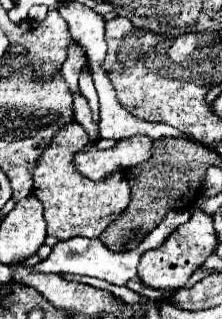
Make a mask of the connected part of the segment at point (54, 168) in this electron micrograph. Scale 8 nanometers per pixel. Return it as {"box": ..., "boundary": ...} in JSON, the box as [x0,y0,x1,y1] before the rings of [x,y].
{"box":[33,122,129,240],"boundary":[[[69,122],[55,132],[51,144],[43,150],[33,168],[33,194],[45,208],[47,234],[57,240],[67,240],[75,236],[99,236],[129,204],[129,186],[123,174],[109,176],[109,186],[103,182],[93,182],[79,172],[75,172],[71,160],[89,142],[87,130],[79,122]]]}

